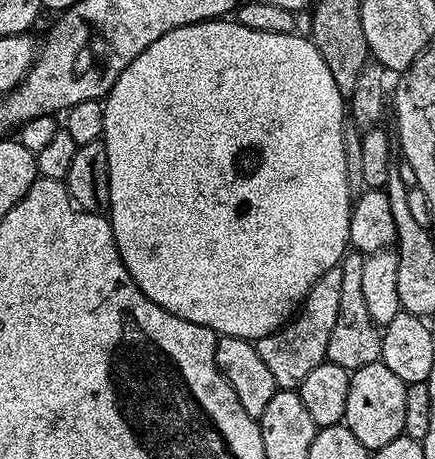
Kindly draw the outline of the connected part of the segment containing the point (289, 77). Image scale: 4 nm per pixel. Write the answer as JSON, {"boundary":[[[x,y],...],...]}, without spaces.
{"boundary":[[[220,18],[220,19],[218,19],[218,20],[202,20],[202,21],[201,21],[201,22],[200,22],[200,24],[190,24],[190,25],[189,25],[189,26],[181,26],[181,27],[180,27],[180,28],[174,28],[174,29],[173,29],[173,30],[169,30],[169,34],[161,34],[161,38],[157,38],[157,42],[153,42],[153,46],[149,46],[149,47],[147,47],[147,48],[146,48],[146,49],[145,49],[145,50],[141,50],[141,54],[137,54],[137,58],[133,58],[133,62],[129,62],[129,66],[125,66],[125,70],[124,70],[124,71],[123,71],[123,72],[122,72],[122,74],[121,74],[121,75],[119,75],[119,77],[118,77],[118,78],[117,78],[117,82],[116,82],[116,83],[115,83],[115,85],[114,85],[114,86],[113,86],[113,87],[112,87],[112,88],[111,88],[111,90],[110,90],[110,92],[108,92],[108,93],[107,93],[107,95],[106,95],[106,97],[105,97],[105,99],[104,99],[104,100],[103,100],[103,101],[102,101],[102,106],[103,106],[103,113],[104,113],[104,114],[105,114],[105,126],[104,126],[104,127],[103,127],[103,134],[102,134],[102,137],[101,137],[101,139],[102,139],[102,142],[103,142],[103,145],[104,145],[104,146],[105,146],[105,154],[106,154],[106,155],[107,155],[107,157],[108,157],[108,158],[109,158],[109,219],[110,219],[110,221],[111,221],[111,229],[112,229],[112,230],[113,230],[113,238],[114,238],[114,239],[115,239],[115,241],[116,241],[116,242],[117,242],[117,250],[118,250],[118,251],[119,251],[119,253],[120,253],[120,254],[121,254],[121,262],[125,262],[125,270],[129,270],[129,274],[130,274],[130,275],[131,275],[131,277],[132,277],[132,278],[133,278],[133,282],[134,282],[134,283],[135,283],[135,285],[136,285],[136,286],[137,286],[137,287],[139,287],[139,289],[140,289],[140,290],[142,290],[142,291],[143,291],[143,292],[144,292],[144,293],[145,293],[145,294],[146,294],[146,296],[148,296],[148,298],[149,298],[149,299],[151,299],[151,300],[152,300],[152,301],[153,301],[153,303],[154,303],[154,304],[156,304],[156,305],[157,305],[157,306],[161,306],[161,307],[162,307],[162,308],[164,308],[164,309],[165,309],[165,310],[169,310],[169,314],[177,314],[177,318],[185,318],[185,322],[193,322],[193,323],[194,323],[194,324],[196,324],[196,325],[197,325],[197,326],[205,326],[205,327],[206,327],[206,328],[208,328],[208,329],[209,329],[209,330],[213,330],[213,331],[214,331],[214,332],[216,332],[216,333],[217,333],[217,334],[218,334],[218,335],[219,335],[219,336],[236,336],[236,337],[237,337],[237,338],[241,338],[241,339],[242,339],[242,340],[249,340],[249,341],[252,341],[252,342],[254,342],[254,341],[257,341],[257,340],[259,340],[259,339],[261,339],[261,337],[262,337],[262,336],[268,336],[268,334],[269,334],[269,333],[270,333],[270,332],[275,332],[275,331],[276,331],[276,330],[278,330],[278,328],[282,328],[282,327],[283,327],[283,325],[284,325],[284,324],[286,324],[286,323],[287,323],[287,321],[288,321],[288,320],[290,320],[290,319],[291,319],[291,317],[292,317],[292,316],[294,316],[294,315],[295,315],[295,313],[296,313],[296,312],[298,312],[298,311],[299,311],[299,309],[300,309],[300,307],[301,307],[301,305],[302,305],[302,302],[303,302],[303,299],[304,299],[304,298],[305,298],[305,297],[307,297],[307,295],[308,295],[308,294],[309,294],[309,290],[313,290],[313,282],[317,282],[317,278],[321,278],[321,274],[326,274],[326,273],[327,273],[327,271],[328,271],[328,270],[333,270],[333,269],[334,269],[334,268],[338,268],[338,267],[339,267],[339,265],[340,265],[340,263],[341,263],[341,261],[342,261],[342,259],[343,259],[343,257],[344,257],[344,256],[346,256],[346,255],[347,255],[347,253],[348,253],[348,251],[349,251],[349,245],[350,245],[350,242],[351,242],[351,239],[350,239],[350,238],[349,238],[349,222],[350,222],[350,221],[351,221],[351,205],[352,205],[352,203],[353,203],[353,199],[352,199],[352,196],[351,196],[351,192],[350,192],[350,190],[349,190],[349,182],[348,182],[348,181],[347,181],[347,180],[346,180],[346,170],[345,170],[345,138],[344,138],[344,137],[343,137],[343,129],[344,129],[344,127],[345,127],[345,98],[344,98],[344,97],[343,97],[343,95],[342,95],[342,94],[341,94],[341,90],[337,90],[337,82],[333,82],[333,74],[329,74],[329,66],[325,66],[325,58],[321,58],[321,54],[320,54],[320,53],[319,53],[319,51],[318,51],[318,50],[317,50],[317,46],[316,46],[316,45],[315,45],[315,43],[314,43],[314,42],[312,42],[312,41],[311,41],[311,39],[309,39],[309,38],[308,38],[308,37],[307,37],[307,36],[306,36],[306,35],[303,35],[303,36],[299,36],[299,35],[300,35],[300,34],[296,34],[296,33],[295,33],[295,32],[290,32],[290,33],[289,33],[289,34],[265,34],[265,33],[264,33],[264,32],[262,32],[262,31],[261,31],[261,30],[249,30],[249,26],[241,26],[241,25],[240,25],[240,24],[238,24],[238,22],[236,22],[236,21],[235,21],[235,20],[234,20],[234,19],[231,19],[231,18]]]}

